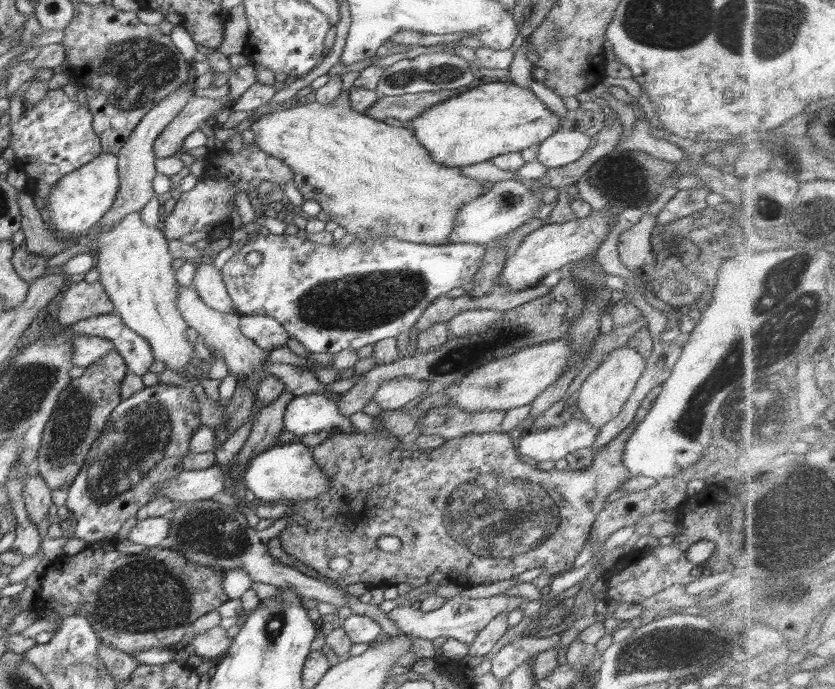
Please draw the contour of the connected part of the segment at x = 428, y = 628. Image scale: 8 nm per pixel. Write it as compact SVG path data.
M460 593L447 599L444 605L436 610L424 612L420 609L410 608L410 606L395 607L386 613L400 630L406 634L425 638L436 642L437 638L446 636L471 645L476 636L498 613L504 611L511 612L520 608L523 602L520 596L508 596L507 594L498 594L488 598L469 598L461 596Z

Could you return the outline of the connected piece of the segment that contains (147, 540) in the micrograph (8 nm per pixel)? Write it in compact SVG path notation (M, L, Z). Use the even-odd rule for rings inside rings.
M169 515L138 519L127 539L134 544L144 544L146 547L160 547L170 533L170 525L172 520Z

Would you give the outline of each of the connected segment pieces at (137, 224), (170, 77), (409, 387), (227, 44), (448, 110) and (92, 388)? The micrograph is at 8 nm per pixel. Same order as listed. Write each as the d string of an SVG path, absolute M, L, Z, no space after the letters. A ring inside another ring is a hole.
M140 211L124 216L109 230L96 228L90 236L95 238L93 244L98 247L95 269L101 275L99 282L113 303L115 314L150 344L156 361L165 363L168 369L176 373L180 369L185 370L196 354L193 344L188 342L188 322L176 308L177 281L172 268L174 259L169 253L169 241L162 230L147 226L142 221Z
M80 2L75 6L72 21L62 31L64 39L61 43L65 48L67 64L71 66L71 76L86 92L88 108L93 114L93 129L101 140L103 152L117 155L144 114L160 104L175 89L191 85L193 80L191 62L184 59L170 35L163 34L158 25L141 22L137 12L124 12L106 2L97 5Z
M410 377L393 378L378 387L371 402L376 402L382 410L398 410L410 400L422 396L429 383Z
M242 4L237 5L230 11L223 28L222 44L217 51L225 55L238 54L247 51L247 36L249 24L247 22Z
M497 81L480 84L462 94L432 103L412 120L406 121L404 126L416 134L418 142L431 153L434 162L452 168L486 162L506 153L521 152L532 144L542 143L556 129L560 129L560 126L569 123L571 121L560 118L556 112L550 110L532 90L520 88L512 82Z
M112 350L97 362L90 364L81 377L73 378L57 398L56 410L44 427L42 442L35 459L35 470L52 490L68 488L80 469L92 443L102 434L112 414L120 404L121 382L127 374L124 358Z

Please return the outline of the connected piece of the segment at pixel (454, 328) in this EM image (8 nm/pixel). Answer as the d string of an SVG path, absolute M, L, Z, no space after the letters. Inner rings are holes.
M469 310L456 314L448 321L450 336L482 334L494 326L494 320L502 318L501 310Z

